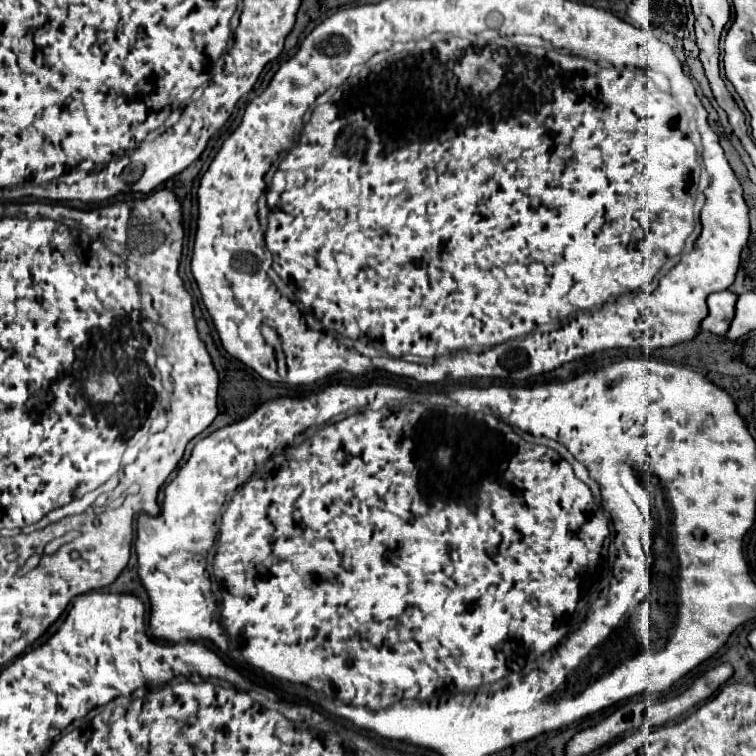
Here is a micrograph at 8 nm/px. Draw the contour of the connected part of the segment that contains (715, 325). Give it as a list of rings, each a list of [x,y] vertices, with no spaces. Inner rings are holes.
[[[730,291],[710,293],[708,295],[708,315],[700,321],[702,331],[722,335],[732,321],[732,311],[736,305],[736,295]]]

